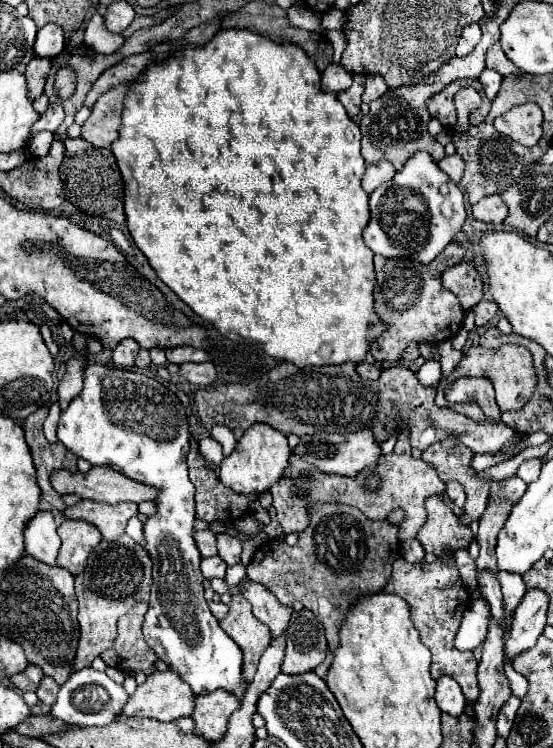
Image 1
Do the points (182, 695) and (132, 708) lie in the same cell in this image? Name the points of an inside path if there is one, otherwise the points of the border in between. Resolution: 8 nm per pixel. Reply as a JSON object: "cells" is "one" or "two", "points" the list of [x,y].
{"cells":"one","points":[[157,700]]}

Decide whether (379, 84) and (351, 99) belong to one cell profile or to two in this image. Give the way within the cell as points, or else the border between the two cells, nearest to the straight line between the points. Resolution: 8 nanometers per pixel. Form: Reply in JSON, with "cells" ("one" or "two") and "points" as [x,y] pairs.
{"cells":"two","points":[[362,101],[362,94],[364,91],[366,76]]}

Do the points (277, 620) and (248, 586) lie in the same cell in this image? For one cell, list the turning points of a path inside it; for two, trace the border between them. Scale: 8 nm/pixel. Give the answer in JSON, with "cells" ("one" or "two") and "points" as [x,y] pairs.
{"cells":"one","points":[[275,608]]}

